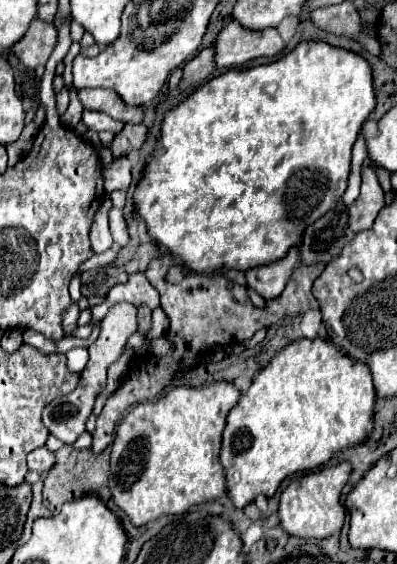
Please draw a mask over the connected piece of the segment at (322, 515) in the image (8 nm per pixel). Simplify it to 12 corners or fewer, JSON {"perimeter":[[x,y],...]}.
{"perimeter":[[352,465],[308,473],[280,497],[280,525],[326,539],[344,523]]}

